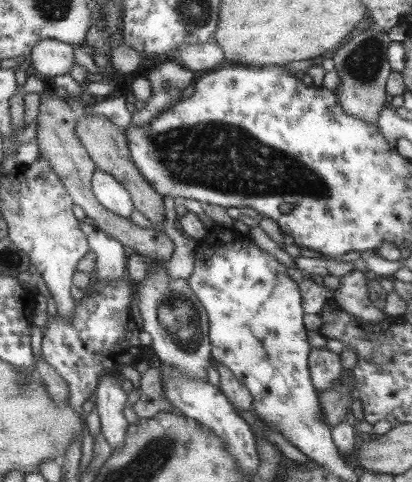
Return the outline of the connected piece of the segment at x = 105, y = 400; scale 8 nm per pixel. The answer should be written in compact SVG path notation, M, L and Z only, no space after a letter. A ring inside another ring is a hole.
M104 373L99 376L96 385L96 408L101 420L100 430L114 452L125 443L125 434L129 422L123 413L127 402L127 393L118 384L117 373Z

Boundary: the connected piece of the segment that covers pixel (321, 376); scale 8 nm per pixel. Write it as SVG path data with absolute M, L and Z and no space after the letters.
M312 347L310 354L311 379L317 391L333 387L343 371L340 355L328 347Z

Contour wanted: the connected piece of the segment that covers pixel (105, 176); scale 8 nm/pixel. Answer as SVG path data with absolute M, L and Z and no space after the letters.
M96 169L92 175L92 191L94 197L108 211L125 219L130 219L134 212L134 201L119 181L111 173Z

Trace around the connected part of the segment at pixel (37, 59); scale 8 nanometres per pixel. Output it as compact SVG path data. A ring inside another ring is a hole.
M54 39L41 40L29 56L31 70L37 70L50 79L70 73L76 64L74 47Z

